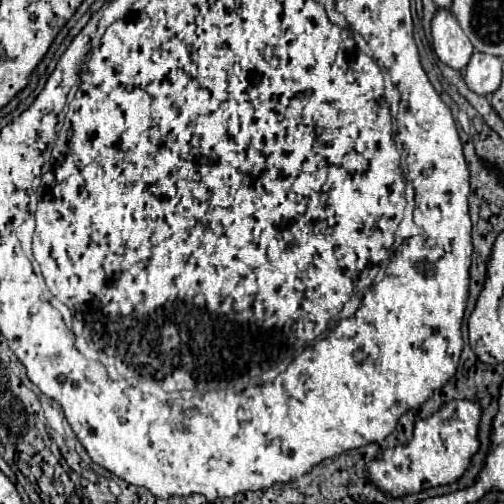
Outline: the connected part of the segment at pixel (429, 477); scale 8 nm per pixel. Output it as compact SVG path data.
M449 401L429 419L415 423L415 433L409 445L383 451L381 459L371 461L369 477L371 481L391 497L417 493L427 487L445 485L457 481L469 467L471 457L479 449L477 427L481 419L481 407L473 401Z

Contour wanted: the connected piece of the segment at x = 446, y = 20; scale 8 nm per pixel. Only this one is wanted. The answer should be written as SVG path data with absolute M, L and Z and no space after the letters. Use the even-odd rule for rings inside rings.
M437 9L431 21L431 37L433 49L445 65L461 71L469 63L469 57L473 53L471 41L449 9Z

